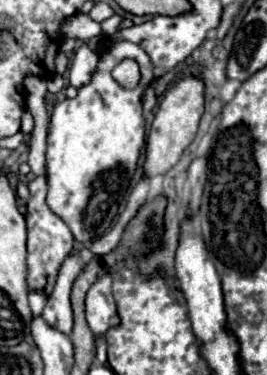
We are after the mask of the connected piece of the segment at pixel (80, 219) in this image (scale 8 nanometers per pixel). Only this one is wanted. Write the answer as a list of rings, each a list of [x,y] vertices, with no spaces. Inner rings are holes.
[[[120,41],[106,51],[104,45],[92,81],[78,89],[76,99],[60,101],[54,107],[46,151],[46,203],[70,227],[78,243],[88,243],[108,231],[134,177],[140,149],[146,143],[142,95],[148,83],[152,83],[152,63],[142,47]],[[124,59],[134,59],[140,67],[140,83],[134,89],[110,81],[110,71]]]

